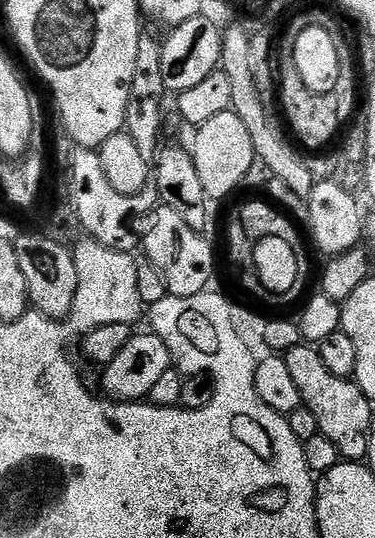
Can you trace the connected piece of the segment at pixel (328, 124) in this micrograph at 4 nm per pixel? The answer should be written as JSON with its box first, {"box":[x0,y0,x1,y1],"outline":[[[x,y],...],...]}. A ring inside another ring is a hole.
{"box":[278,20,349,150],"outline":[[[304,20],[290,23],[284,30],[284,39],[280,44],[278,42],[278,52],[280,48],[278,98],[280,94],[280,102],[284,105],[284,114],[288,117],[288,126],[296,133],[297,140],[308,150],[320,150],[323,146],[330,145],[332,141],[335,143],[338,135],[349,123],[347,124],[348,118],[344,115],[344,94],[340,86],[334,87],[325,94],[315,94],[310,92],[310,88],[306,88],[306,84],[302,84],[302,76],[298,76],[298,68],[294,64],[294,40],[300,33],[306,32],[308,25],[309,23]]]}

